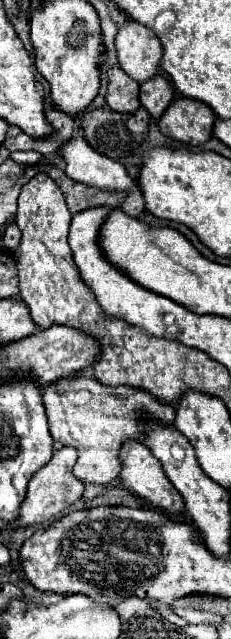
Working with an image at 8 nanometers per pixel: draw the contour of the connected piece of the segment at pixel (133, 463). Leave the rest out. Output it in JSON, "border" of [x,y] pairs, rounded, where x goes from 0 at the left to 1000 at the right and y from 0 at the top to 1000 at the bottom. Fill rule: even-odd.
{"border":[[[550,692],[524,701],[524,720],[524,757],[550,767],[584,770],[662,792],[688,792],[740,808],[775,808],[801,798],[784,773],[732,754],[697,732],[697,723],[654,710],[636,698],[610,692]]]}

